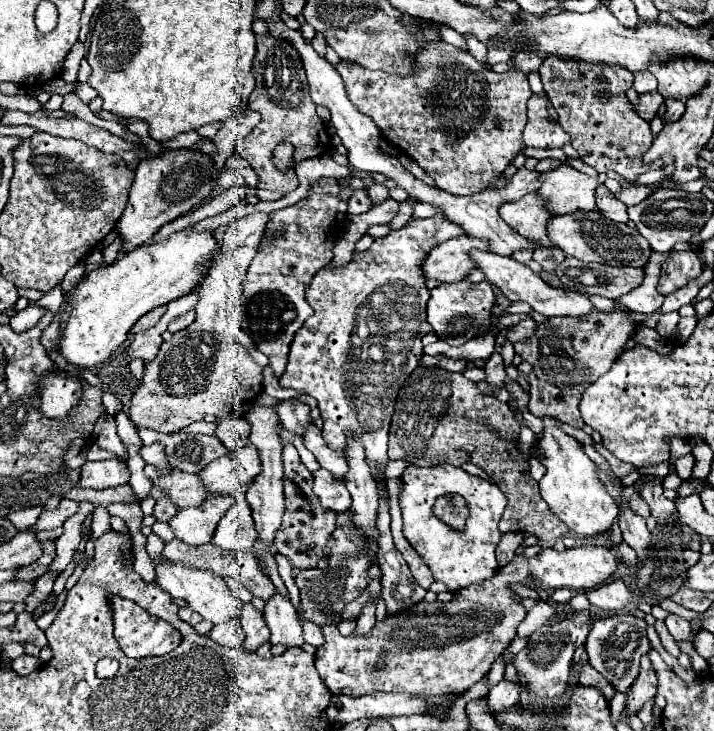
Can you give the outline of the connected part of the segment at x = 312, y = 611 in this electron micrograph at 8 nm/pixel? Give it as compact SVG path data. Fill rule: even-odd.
M350 510L338 514L336 530L332 536L332 554L330 554L330 570L310 568L300 570L296 576L296 586L300 588L300 598L306 598L304 604L304 618L318 624L338 624L340 610L356 600L368 584L368 570L370 570L370 556L366 556L366 546L362 544L362 536L358 536L358 528L350 524Z

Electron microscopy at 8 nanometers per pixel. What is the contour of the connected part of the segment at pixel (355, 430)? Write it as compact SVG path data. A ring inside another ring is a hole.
M432 216L432 218L414 218L410 220L410 224L406 224L404 228L400 230L392 230L386 238L378 238L374 240L374 244L364 250L364 252L354 252L352 254L352 260L344 266L326 266L322 268L322 272L318 272L318 276L314 276L314 280L310 282L310 288L306 288L306 300L308 304L314 308L314 314L306 320L306 324L296 332L292 344L290 344L290 354L288 354L288 366L286 366L286 372L280 376L280 386L284 388L294 388L294 390L302 390L310 396L314 396L318 400L318 410L322 414L322 420L324 420L324 432L322 432L322 438L326 440L326 444L330 444L332 450L336 452L344 452L346 444L350 438L356 438L364 444L364 450L366 450L366 456L368 456L368 466L372 468L372 474L374 476L380 476L388 464L388 456L386 456L386 450L388 450L388 428L390 428L390 418L392 418L392 412L394 412L394 404L396 404L396 396L398 396L398 390L402 388L402 384L406 382L406 378L410 376L410 372L418 366L420 358L422 358L422 336L430 332L430 324L426 322L426 302L428 302L428 296L430 296L430 290L426 288L426 276L422 276L422 260L426 260L426 252L430 252L430 248L434 248L434 244L442 244L454 236L462 236L466 232L462 232L462 228L458 228L458 224L450 224L450 220L446 220L446 216Z

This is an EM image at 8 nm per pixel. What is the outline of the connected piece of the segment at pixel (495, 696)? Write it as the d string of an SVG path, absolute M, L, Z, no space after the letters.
M502 678L496 686L504 688L492 688L488 694L488 702L492 710L506 710L514 706L522 694L522 682L520 680L506 680Z

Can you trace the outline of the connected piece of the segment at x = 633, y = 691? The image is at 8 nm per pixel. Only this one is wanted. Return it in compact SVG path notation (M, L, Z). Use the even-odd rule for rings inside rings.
M644 654L642 656L642 666L640 666L640 676L628 692L626 706L628 706L630 714L636 714L650 698L656 696L656 684L658 684L658 678L656 678L654 666L650 664L650 658Z

